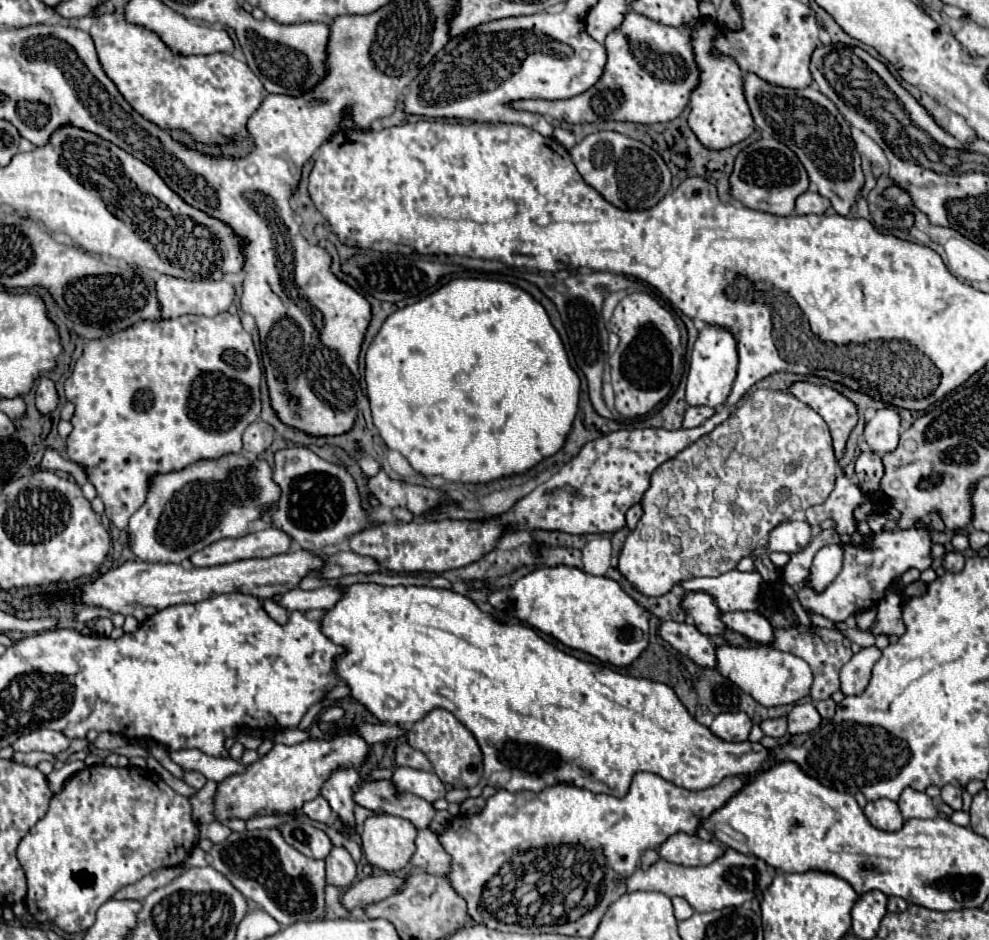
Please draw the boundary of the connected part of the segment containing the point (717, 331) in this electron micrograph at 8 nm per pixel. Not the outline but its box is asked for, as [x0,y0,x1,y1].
[687,324,737,408]

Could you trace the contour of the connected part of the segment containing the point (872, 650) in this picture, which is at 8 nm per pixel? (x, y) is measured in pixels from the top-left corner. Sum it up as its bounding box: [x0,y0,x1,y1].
[841,646,881,696]

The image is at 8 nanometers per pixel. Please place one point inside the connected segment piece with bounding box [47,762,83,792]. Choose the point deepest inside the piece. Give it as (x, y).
(57, 778)

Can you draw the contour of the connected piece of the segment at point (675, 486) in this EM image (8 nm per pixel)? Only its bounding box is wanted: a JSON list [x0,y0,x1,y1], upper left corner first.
[619,390,837,596]

